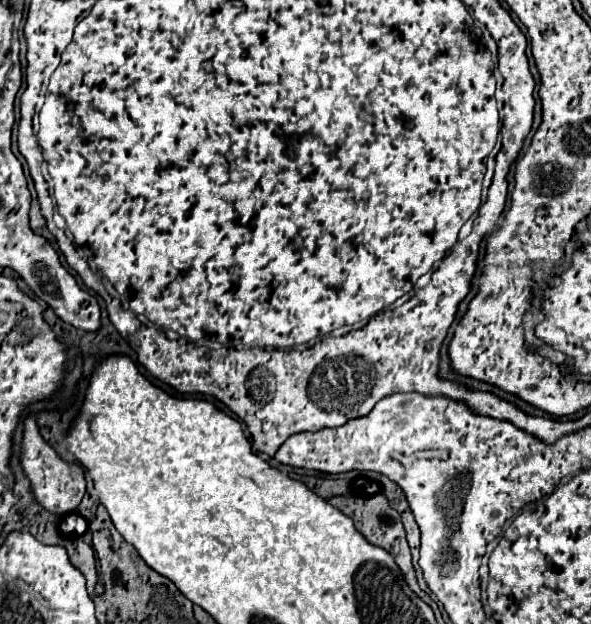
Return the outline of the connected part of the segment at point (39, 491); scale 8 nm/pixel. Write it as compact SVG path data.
M29 416L25 418L25 436L23 436L23 454L21 454L21 464L25 474L31 480L31 488L39 504L55 514L67 514L75 510L85 494L85 470L79 464L69 464L61 460L55 450L41 438L35 420Z

